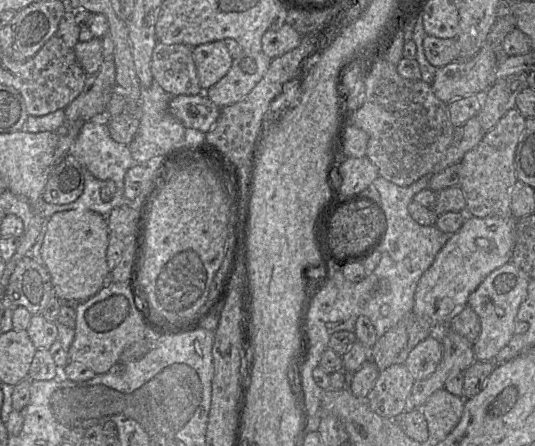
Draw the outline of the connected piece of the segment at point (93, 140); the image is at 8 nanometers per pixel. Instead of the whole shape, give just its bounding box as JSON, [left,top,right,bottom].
[68,111,136,198]

